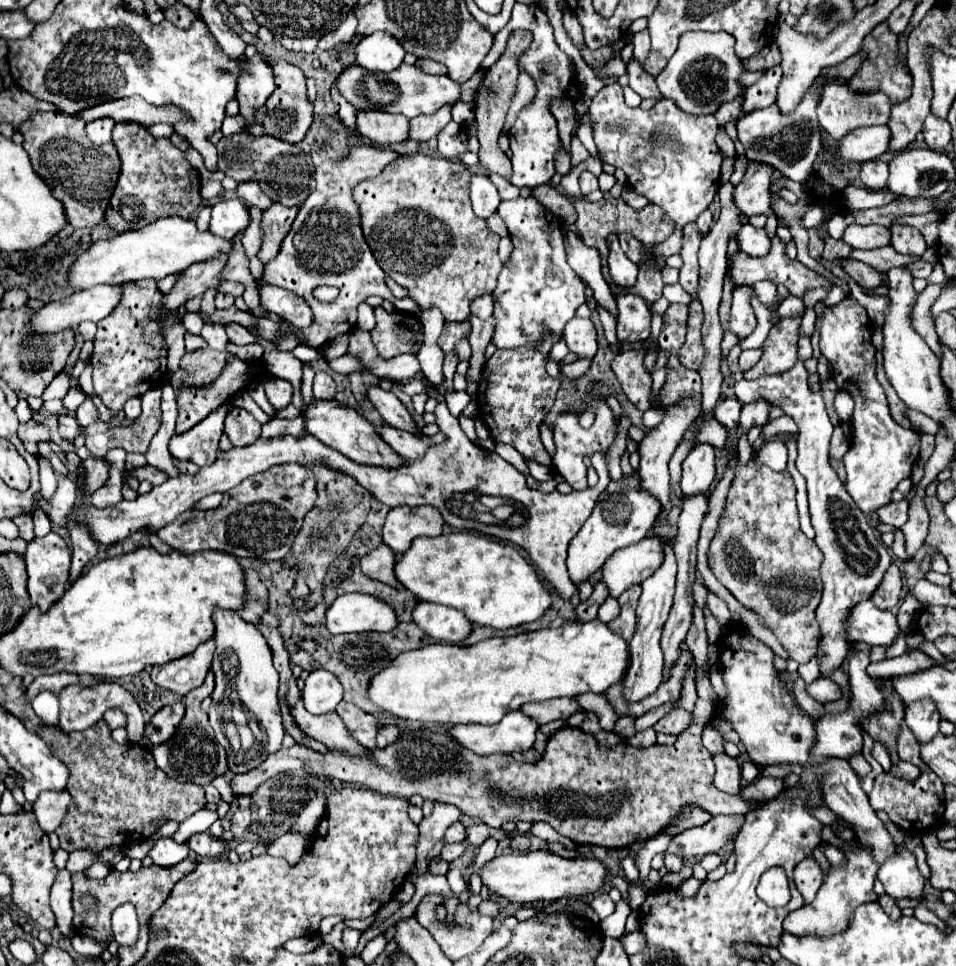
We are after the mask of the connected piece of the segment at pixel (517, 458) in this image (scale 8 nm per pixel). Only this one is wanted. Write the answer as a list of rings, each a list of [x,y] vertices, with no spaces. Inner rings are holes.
[[[496,441],[496,453],[498,453],[502,459],[506,459],[508,463],[512,463],[520,473],[528,475],[528,467],[526,467],[526,463],[524,463],[524,457],[522,457],[512,445],[504,445],[504,443]]]

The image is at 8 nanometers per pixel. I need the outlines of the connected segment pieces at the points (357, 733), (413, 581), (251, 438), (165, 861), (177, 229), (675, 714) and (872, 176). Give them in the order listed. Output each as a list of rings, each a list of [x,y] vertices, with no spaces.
[[[346,701],[338,703],[338,715],[344,721],[344,725],[348,727],[348,733],[360,745],[364,745],[368,749],[376,747],[376,735],[380,729],[376,715],[370,715],[370,713],[362,711],[360,707],[356,707],[354,703],[346,703]]]
[[[478,533],[418,537],[396,563],[398,581],[418,599],[460,609],[472,623],[512,629],[538,621],[552,605],[550,591],[534,567],[506,543]]]
[[[234,407],[225,419],[224,432],[234,447],[246,447],[248,443],[258,441],[262,425],[248,411]]]
[[[162,837],[154,843],[150,857],[154,859],[156,865],[160,867],[172,867],[188,857],[188,847],[184,843],[174,843],[170,837]]]
[[[162,217],[138,231],[126,231],[108,241],[96,241],[72,265],[68,283],[76,289],[90,289],[100,283],[112,285],[124,281],[138,281],[146,277],[158,281],[166,275],[178,275],[194,263],[212,261],[220,253],[230,255],[230,251],[232,251],[232,241],[220,239],[210,231],[198,231],[194,219]]]
[[[674,709],[672,713],[668,713],[666,717],[662,717],[656,725],[654,731],[656,733],[670,733],[670,735],[680,735],[684,733],[690,725],[692,725],[692,713],[688,713],[686,709]]]
[[[882,159],[876,161],[868,161],[862,163],[862,171],[860,171],[860,181],[868,187],[868,189],[884,189],[886,187],[886,179],[888,179],[888,163]]]

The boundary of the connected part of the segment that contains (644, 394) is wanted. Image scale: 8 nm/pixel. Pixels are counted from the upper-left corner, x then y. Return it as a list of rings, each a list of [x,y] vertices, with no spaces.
[[[632,349],[616,355],[612,361],[612,371],[624,391],[624,395],[640,409],[650,409],[650,385],[652,385],[651,374],[644,366],[644,349]]]

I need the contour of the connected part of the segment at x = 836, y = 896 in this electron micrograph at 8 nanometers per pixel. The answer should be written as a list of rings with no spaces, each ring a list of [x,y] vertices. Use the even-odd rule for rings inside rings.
[[[854,843],[854,849],[844,851],[844,865],[830,865],[828,875],[824,879],[824,883],[818,889],[816,899],[802,907],[792,911],[786,919],[784,919],[784,929],[794,933],[794,935],[806,935],[806,933],[818,933],[818,935],[832,935],[832,933],[840,933],[848,927],[854,909],[860,903],[866,901],[874,901],[878,899],[878,895],[874,893],[874,879],[878,875],[878,863],[872,859],[872,855],[868,855],[868,851],[864,851],[864,847],[860,847],[860,843]]]

